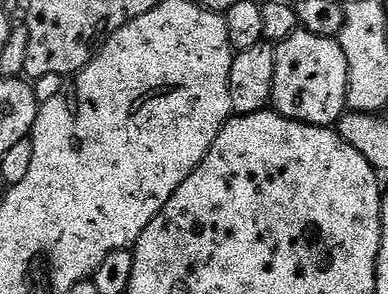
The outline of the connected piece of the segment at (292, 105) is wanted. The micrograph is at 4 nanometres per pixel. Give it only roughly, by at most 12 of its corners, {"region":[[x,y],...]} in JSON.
{"region":[[305,29],[275,46],[271,102],[307,126],[347,110],[347,61]]}

